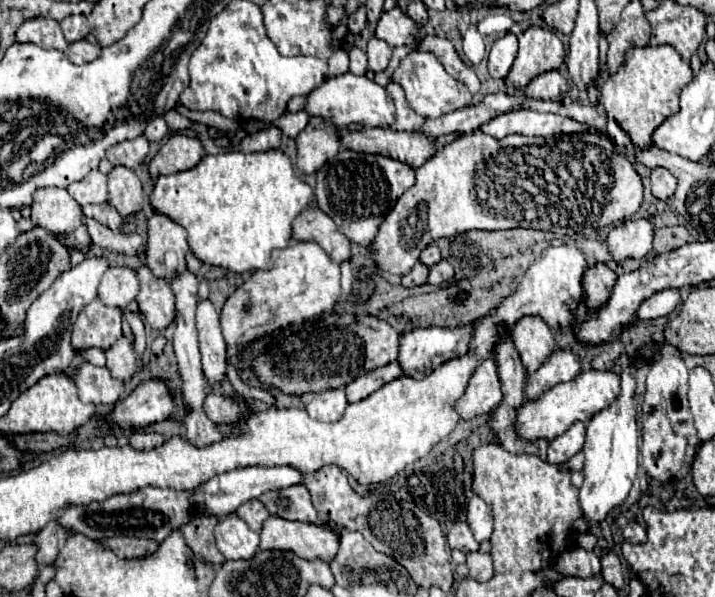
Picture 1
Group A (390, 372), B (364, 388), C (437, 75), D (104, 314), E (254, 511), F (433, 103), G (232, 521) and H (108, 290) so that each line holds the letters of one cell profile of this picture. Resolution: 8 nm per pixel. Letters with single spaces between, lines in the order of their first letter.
A B
C F
D
E
G
H

